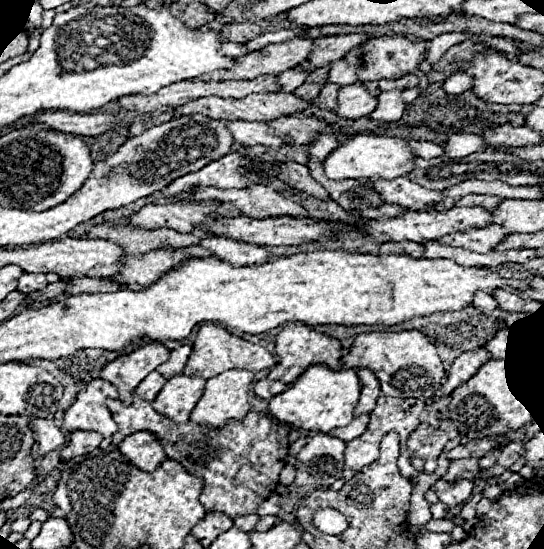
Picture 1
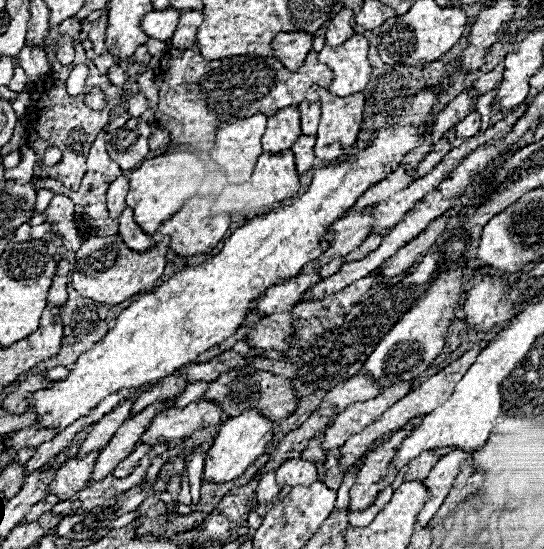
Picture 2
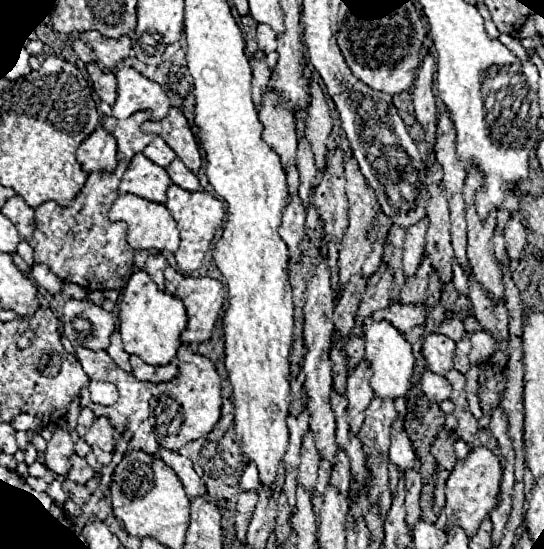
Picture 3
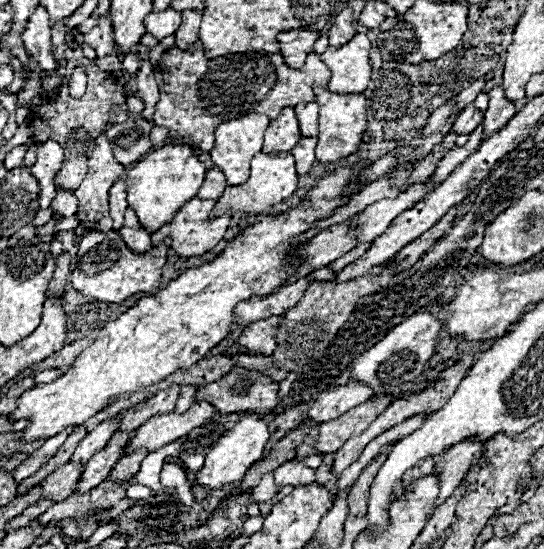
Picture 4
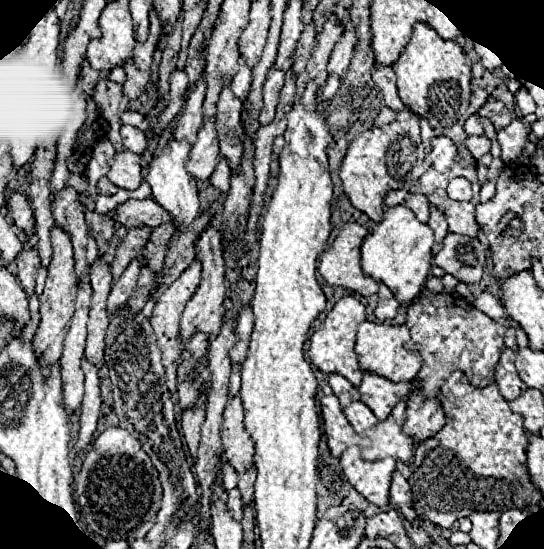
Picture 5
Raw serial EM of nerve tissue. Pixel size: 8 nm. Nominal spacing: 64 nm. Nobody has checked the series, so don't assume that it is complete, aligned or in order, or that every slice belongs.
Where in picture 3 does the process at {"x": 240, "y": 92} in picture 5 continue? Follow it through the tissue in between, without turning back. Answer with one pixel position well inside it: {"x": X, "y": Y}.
{"x": 341, "y": 478}

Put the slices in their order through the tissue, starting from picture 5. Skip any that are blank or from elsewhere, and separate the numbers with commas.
5, 3, 1, 2, 4

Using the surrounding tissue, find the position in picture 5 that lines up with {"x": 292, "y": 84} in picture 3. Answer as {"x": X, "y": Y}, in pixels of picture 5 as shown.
{"x": 216, "y": 457}

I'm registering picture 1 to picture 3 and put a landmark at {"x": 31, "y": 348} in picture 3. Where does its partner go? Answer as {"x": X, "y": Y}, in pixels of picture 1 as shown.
{"x": 347, "y": 515}

